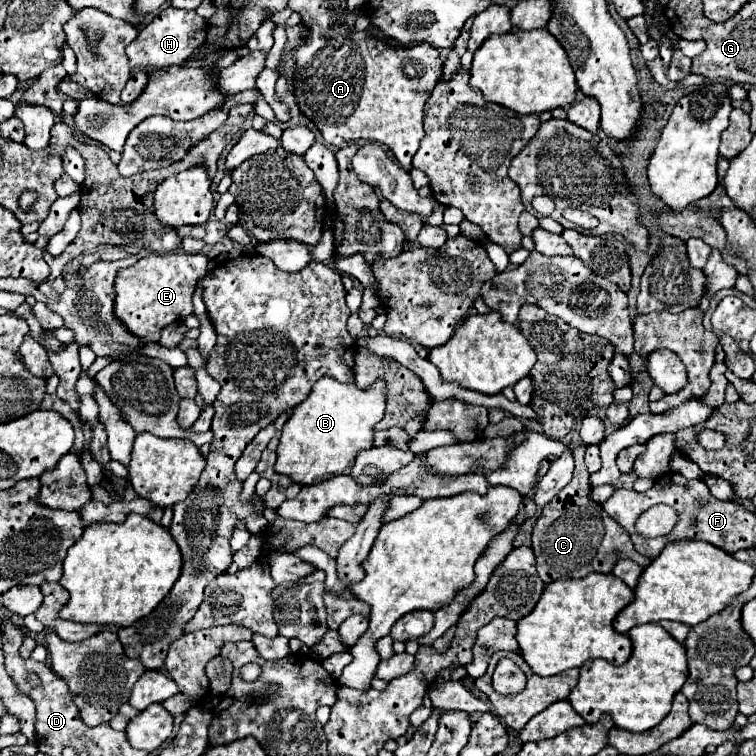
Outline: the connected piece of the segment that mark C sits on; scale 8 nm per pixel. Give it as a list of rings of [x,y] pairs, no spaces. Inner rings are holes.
[[[574,448],[576,468],[572,482],[560,490],[542,510],[542,516],[534,524],[532,532],[532,548],[538,560],[538,576],[550,584],[560,578],[584,578],[590,572],[612,572],[618,560],[630,558],[640,566],[648,566],[652,560],[638,554],[630,540],[630,534],[608,514],[604,514],[602,506],[588,498],[590,472],[584,464],[584,448]]]

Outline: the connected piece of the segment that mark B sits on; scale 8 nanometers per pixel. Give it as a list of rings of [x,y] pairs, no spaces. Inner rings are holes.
[[[328,376],[320,378],[312,388],[312,396],[284,424],[274,470],[302,486],[318,484],[338,474],[350,474],[358,452],[372,448],[374,424],[384,416],[384,396],[386,382],[382,380],[376,380],[370,390],[360,390],[356,384],[342,384]]]

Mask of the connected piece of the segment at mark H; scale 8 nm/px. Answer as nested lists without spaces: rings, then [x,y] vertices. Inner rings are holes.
[[[166,8],[160,12],[150,24],[146,24],[138,38],[126,46],[126,56],[130,62],[130,68],[142,68],[142,70],[160,70],[168,66],[180,66],[184,64],[192,52],[204,44],[206,40],[206,20],[200,18],[194,10],[176,10]]]

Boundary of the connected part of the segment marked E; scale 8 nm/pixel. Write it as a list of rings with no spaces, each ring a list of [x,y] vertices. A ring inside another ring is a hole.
[[[150,254],[130,268],[122,268],[114,280],[114,314],[138,338],[158,342],[166,326],[184,320],[192,312],[192,294],[200,278],[206,276],[208,258],[204,254]]]

